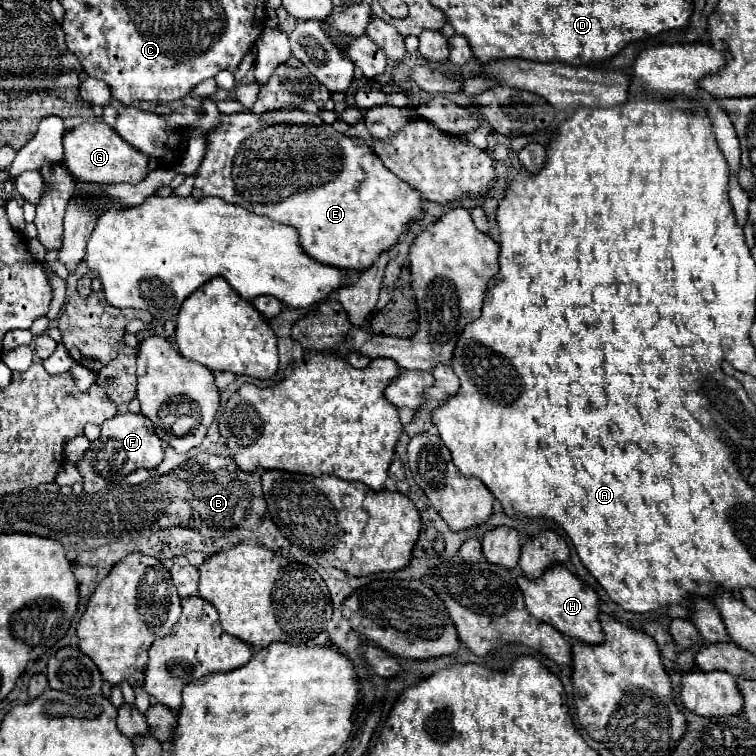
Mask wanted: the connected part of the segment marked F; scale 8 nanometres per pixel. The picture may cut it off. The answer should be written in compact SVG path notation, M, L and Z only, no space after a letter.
M118 412L114 418L106 420L100 428L102 428L100 438L90 442L88 452L84 452L84 456L76 462L76 468L84 478L84 492L98 492L108 484L120 482L138 468L152 470L162 462L164 458L162 440L154 434L152 422L144 414Z

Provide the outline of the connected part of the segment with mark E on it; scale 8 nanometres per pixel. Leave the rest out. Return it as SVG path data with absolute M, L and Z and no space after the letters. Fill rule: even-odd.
M218 118L212 130L208 130L208 146L196 172L192 196L216 196L254 214L294 226L300 232L300 244L314 260L356 272L368 270L382 252L398 244L398 236L406 226L424 216L422 196L416 188L392 174L364 140L342 136L328 124L278 124L242 130L222 128Z

